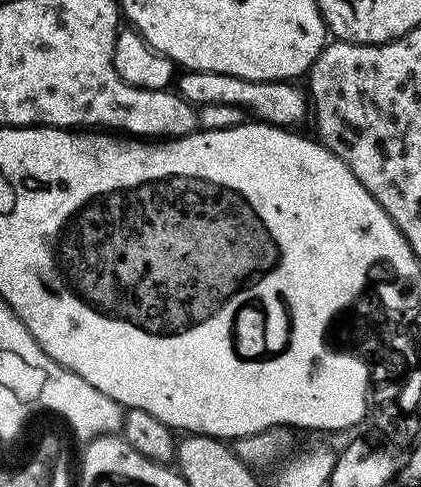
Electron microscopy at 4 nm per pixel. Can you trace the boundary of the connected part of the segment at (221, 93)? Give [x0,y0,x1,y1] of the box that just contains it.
[178,71,310,126]

